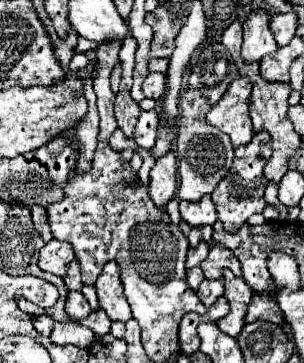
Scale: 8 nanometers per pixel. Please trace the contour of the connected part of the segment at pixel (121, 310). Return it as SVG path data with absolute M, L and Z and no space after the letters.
M107 262L101 276L95 282L95 290L99 296L99 304L101 308L107 312L107 316L111 320L119 320L119 322L127 322L131 320L131 310L129 304L125 300L123 294L123 286L119 280L119 270L115 262Z

